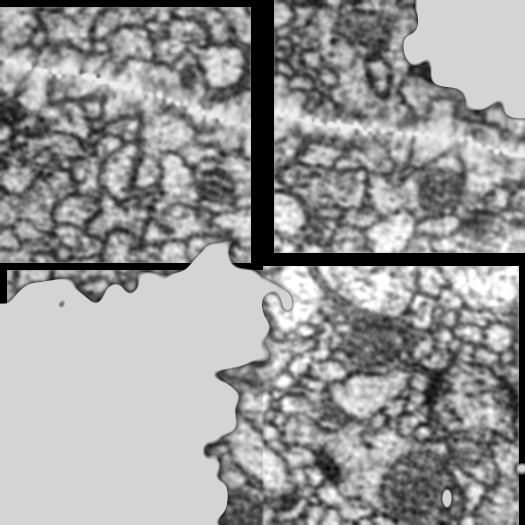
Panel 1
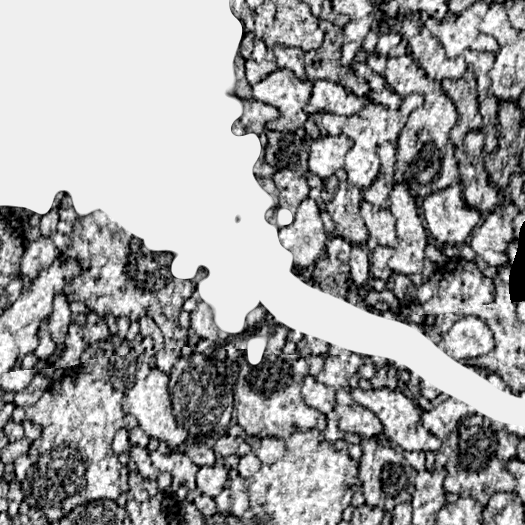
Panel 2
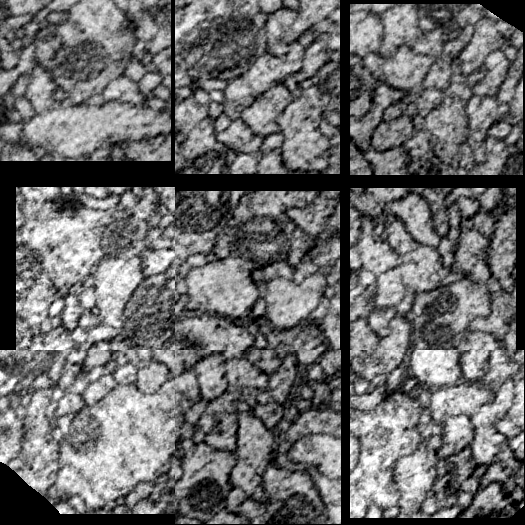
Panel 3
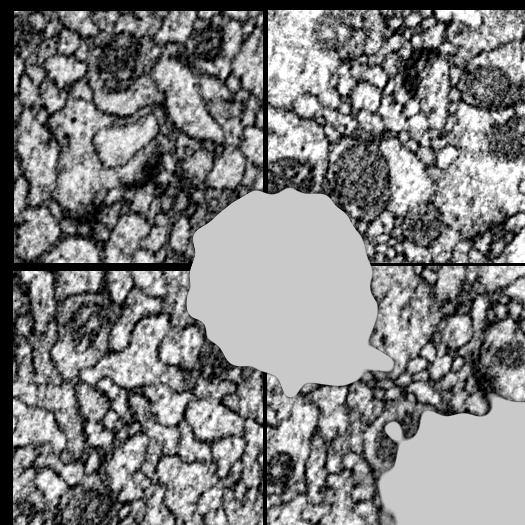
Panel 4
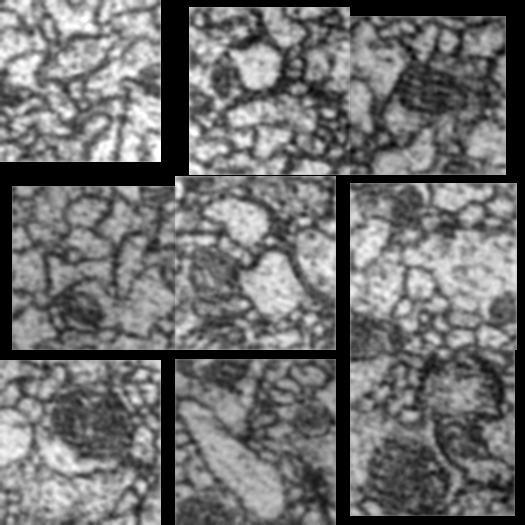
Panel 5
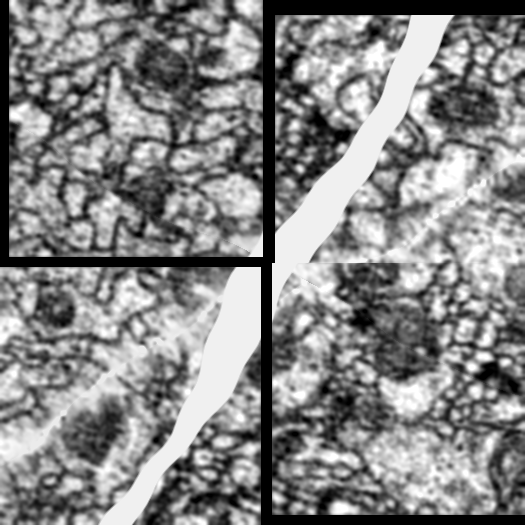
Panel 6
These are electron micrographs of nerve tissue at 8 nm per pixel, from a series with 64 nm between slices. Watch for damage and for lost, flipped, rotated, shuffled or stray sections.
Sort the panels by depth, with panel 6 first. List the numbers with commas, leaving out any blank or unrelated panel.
6, 4, 2, 3, 5, 1

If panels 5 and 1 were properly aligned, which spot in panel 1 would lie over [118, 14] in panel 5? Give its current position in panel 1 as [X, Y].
[110, 31]

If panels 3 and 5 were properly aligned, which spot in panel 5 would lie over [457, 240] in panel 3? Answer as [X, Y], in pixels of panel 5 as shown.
[100, 104]

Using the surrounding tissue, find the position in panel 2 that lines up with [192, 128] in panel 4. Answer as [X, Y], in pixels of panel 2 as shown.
[385, 398]

